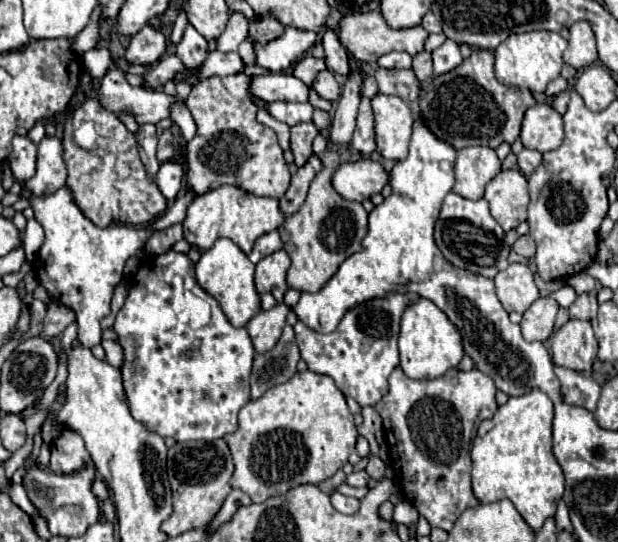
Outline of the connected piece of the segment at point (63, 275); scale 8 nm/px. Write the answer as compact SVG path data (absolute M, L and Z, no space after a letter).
M63 186L57 192L47 194L47 196L31 196L29 206L35 212L35 220L39 220L39 224L45 230L45 242L39 250L37 260L35 260L37 278L39 278L41 286L49 292L51 298L55 298L57 302L61 302L63 306L67 306L75 312L78 340L83 346L93 348L95 344L101 343L101 320L105 316L109 316L109 312L111 312L111 296L113 296L115 286L123 278L125 262L131 256L135 256L137 250L141 250L145 246L145 242L151 238L153 230L143 228L143 226L135 228L135 226L123 226L123 224L111 224L107 228L95 226L75 204L75 198L73 198L73 192L69 186Z

